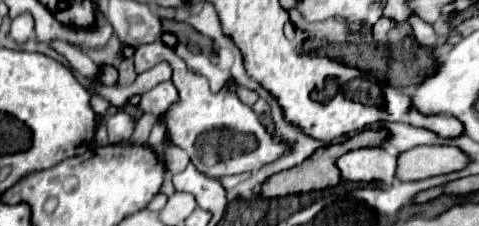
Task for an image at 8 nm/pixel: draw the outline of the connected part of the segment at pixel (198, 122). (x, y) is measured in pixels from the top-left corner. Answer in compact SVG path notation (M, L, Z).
M158 40L152 44L138 46L134 52L134 64L138 74L162 60L172 66L172 82L180 94L180 100L172 104L170 110L164 114L164 120L168 124L166 136L174 142L174 146L180 146L190 154L190 160L198 170L218 178L228 174L254 172L278 160L280 156L286 156L292 150L290 142L278 140L276 136L268 134L268 130L260 124L256 112L238 98L238 84L234 78L230 78L224 88L214 94L210 90L208 78L190 70L186 62L164 42Z

